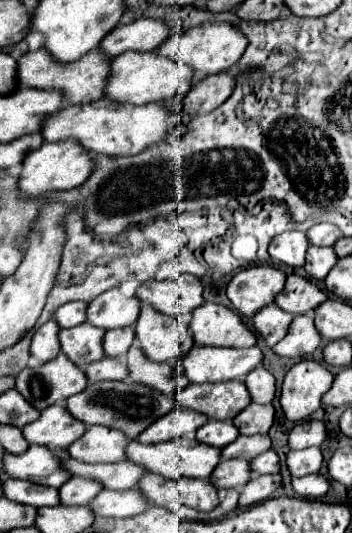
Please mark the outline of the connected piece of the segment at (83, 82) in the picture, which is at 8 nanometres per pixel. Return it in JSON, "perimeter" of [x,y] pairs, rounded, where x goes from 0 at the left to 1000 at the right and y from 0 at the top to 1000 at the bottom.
{"perimeter":[[[136,92],[80,96],[51,114],[51,152],[63,163],[97,163],[97,167],[170,167],[182,171],[182,182],[193,193],[261,193],[295,182],[295,152],[307,152],[307,122],[313,107],[301,107],[284,96],[256,96],[222,114],[205,118],[170,118],[148,107]]]}

